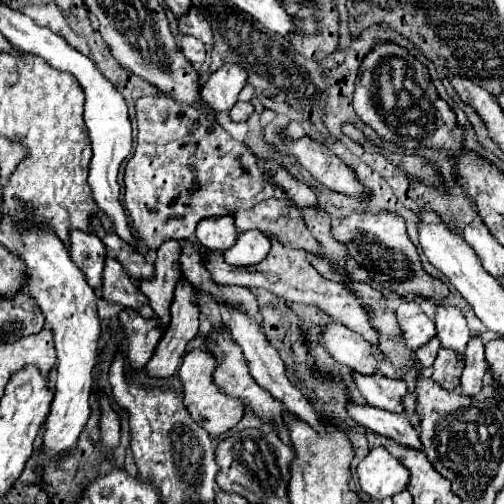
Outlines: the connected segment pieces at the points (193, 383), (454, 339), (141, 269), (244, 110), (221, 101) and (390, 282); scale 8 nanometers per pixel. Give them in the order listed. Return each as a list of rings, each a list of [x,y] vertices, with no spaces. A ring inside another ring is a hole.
[[[195,349],[183,357],[181,371],[179,371],[179,377],[183,381],[183,393],[185,393],[183,403],[185,403],[187,411],[193,415],[193,419],[197,423],[201,423],[201,427],[205,427],[213,439],[223,435],[225,431],[233,429],[245,415],[245,405],[241,403],[241,399],[229,397],[215,385],[215,381],[213,381],[215,367],[217,367],[217,359],[209,351]]]
[[[439,305],[435,311],[435,325],[441,345],[455,349],[461,355],[461,359],[465,359],[463,351],[465,343],[469,341],[469,327],[465,315],[453,305]]]
[[[121,241],[121,249],[115,255],[119,259],[119,263],[123,265],[123,269],[131,275],[131,277],[139,277],[139,279],[149,279],[153,277],[153,265],[145,261],[145,257],[135,251],[133,247],[129,247],[125,241]]]
[[[239,101],[239,103],[229,111],[229,115],[231,115],[233,121],[245,121],[251,113],[253,113],[253,105],[251,105],[251,103],[243,103],[243,101]]]
[[[225,65],[209,75],[207,83],[201,89],[203,101],[215,111],[229,111],[237,103],[237,95],[245,87],[247,71],[239,65]]]
[[[353,213],[345,219],[341,219],[337,225],[333,225],[333,237],[341,241],[351,257],[361,263],[371,277],[375,277],[375,283],[379,287],[389,287],[391,291],[397,291],[401,295],[405,293],[415,293],[423,297],[433,297],[433,299],[445,299],[449,289],[435,277],[427,275],[421,267],[419,255],[411,239],[407,237],[405,231],[405,221],[399,215],[393,213],[379,213],[379,215],[369,215],[369,213]]]

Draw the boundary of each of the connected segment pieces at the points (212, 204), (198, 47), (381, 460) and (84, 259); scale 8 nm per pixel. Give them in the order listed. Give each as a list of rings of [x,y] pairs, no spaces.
[[[159,93],[159,95],[155,95],[155,97],[141,97],[141,99],[137,99],[137,103],[135,103],[135,119],[137,119],[137,147],[135,147],[131,159],[127,161],[127,167],[125,167],[125,189],[127,189],[127,191],[125,191],[125,199],[123,199],[123,201],[125,201],[125,207],[127,207],[127,211],[129,211],[131,221],[133,221],[133,227],[135,227],[135,231],[139,233],[139,239],[145,241],[153,251],[155,251],[161,243],[165,243],[165,241],[169,241],[169,239],[178,241],[193,239],[195,225],[197,225],[201,219],[207,219],[207,217],[221,217],[221,215],[233,215],[233,211],[237,211],[237,209],[249,209],[249,207],[253,207],[253,203],[259,203],[261,199],[269,199],[269,197],[273,195],[273,183],[271,183],[271,181],[265,177],[265,173],[261,171],[259,161],[257,161],[257,157],[253,155],[253,151],[251,151],[245,143],[235,141],[213,117],[209,117],[209,115],[197,111],[195,107],[177,103],[175,99],[171,99],[171,97],[163,95],[163,93]]]
[[[191,35],[181,37],[179,49],[191,63],[203,63],[205,61],[205,45],[199,39],[191,37]]]
[[[373,447],[357,467],[361,489],[373,499],[401,493],[409,483],[407,467],[385,447]]]
[[[69,229],[69,245],[73,263],[77,263],[77,267],[85,273],[87,283],[99,289],[105,263],[105,245],[101,239],[95,233]]]

